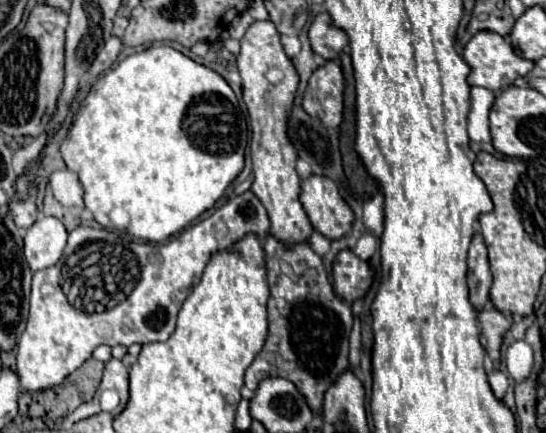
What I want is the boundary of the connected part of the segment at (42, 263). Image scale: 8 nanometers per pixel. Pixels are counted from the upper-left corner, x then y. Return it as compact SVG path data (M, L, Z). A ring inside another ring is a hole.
M40 217L24 237L24 255L32 271L54 267L66 247L66 229L56 217Z

